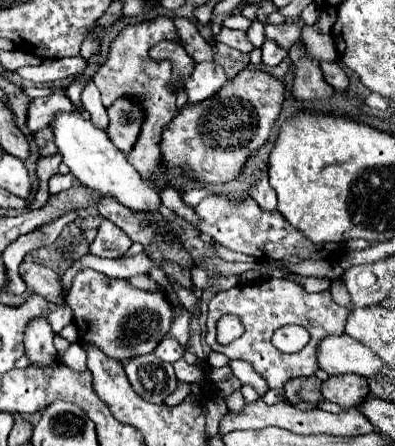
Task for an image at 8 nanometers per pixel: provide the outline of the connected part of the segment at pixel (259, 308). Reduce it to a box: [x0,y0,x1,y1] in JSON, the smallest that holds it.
[205,279,349,389]

